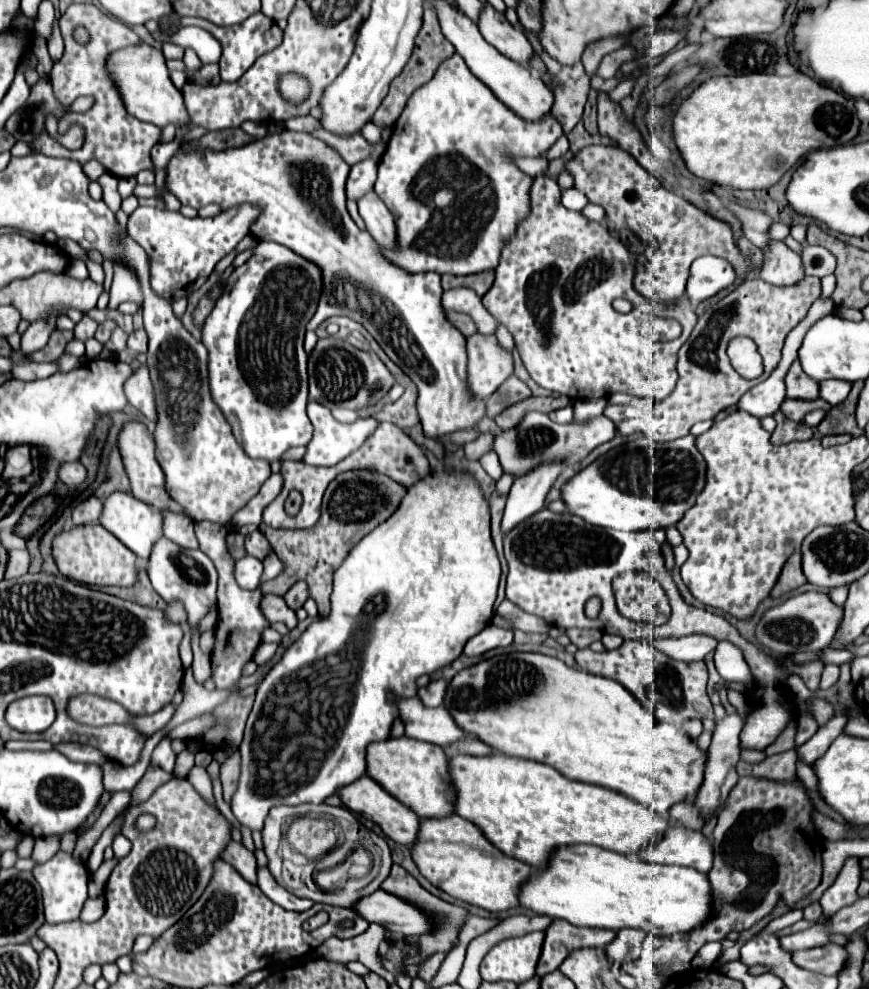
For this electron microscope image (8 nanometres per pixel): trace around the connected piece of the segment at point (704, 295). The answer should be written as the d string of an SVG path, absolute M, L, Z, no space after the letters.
M700 256L690 268L686 296L692 302L692 306L698 306L700 302L712 298L720 290L734 284L734 278L736 274L724 258Z

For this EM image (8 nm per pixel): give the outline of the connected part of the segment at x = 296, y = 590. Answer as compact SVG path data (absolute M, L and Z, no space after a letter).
M304 582L294 584L294 586L284 594L284 600L286 600L286 604L288 604L292 610L302 608L302 604L308 600L308 588L306 588L306 584L304 584Z

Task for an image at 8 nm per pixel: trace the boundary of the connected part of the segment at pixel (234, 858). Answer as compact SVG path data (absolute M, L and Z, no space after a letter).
M228 842L228 846L224 848L222 860L226 860L228 864L232 864L242 876L244 880L256 884L256 858L250 850L246 850L240 842Z

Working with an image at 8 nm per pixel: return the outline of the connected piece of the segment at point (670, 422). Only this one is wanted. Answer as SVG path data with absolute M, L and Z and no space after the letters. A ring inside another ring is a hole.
M806 276L796 286L778 288L760 278L742 282L726 298L706 310L690 338L678 352L678 384L668 398L654 404L654 424L648 430L648 438L654 442L668 442L682 438L696 422L714 418L720 410L726 410L756 384L764 382L780 362L780 352L786 334L798 326L808 314L812 302L820 296L820 280ZM734 336L748 336L756 342L758 352L764 352L764 374L756 380L744 380L730 364L726 346Z

